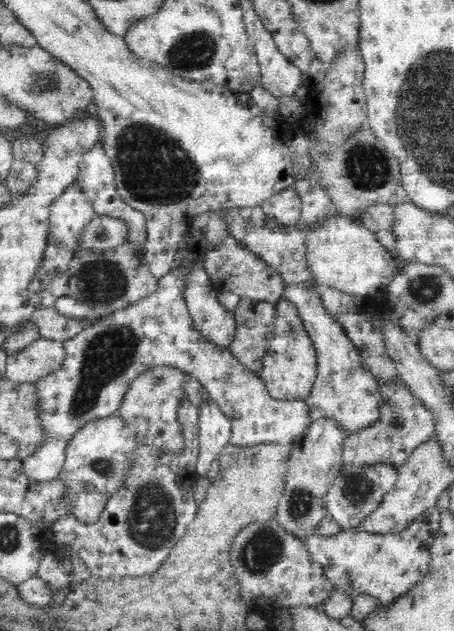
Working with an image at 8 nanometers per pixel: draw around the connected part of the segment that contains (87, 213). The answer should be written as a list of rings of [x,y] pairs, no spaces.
[[[78,181],[73,182],[51,206],[48,244],[63,245],[75,254],[83,248],[81,239],[95,216],[87,194]]]

